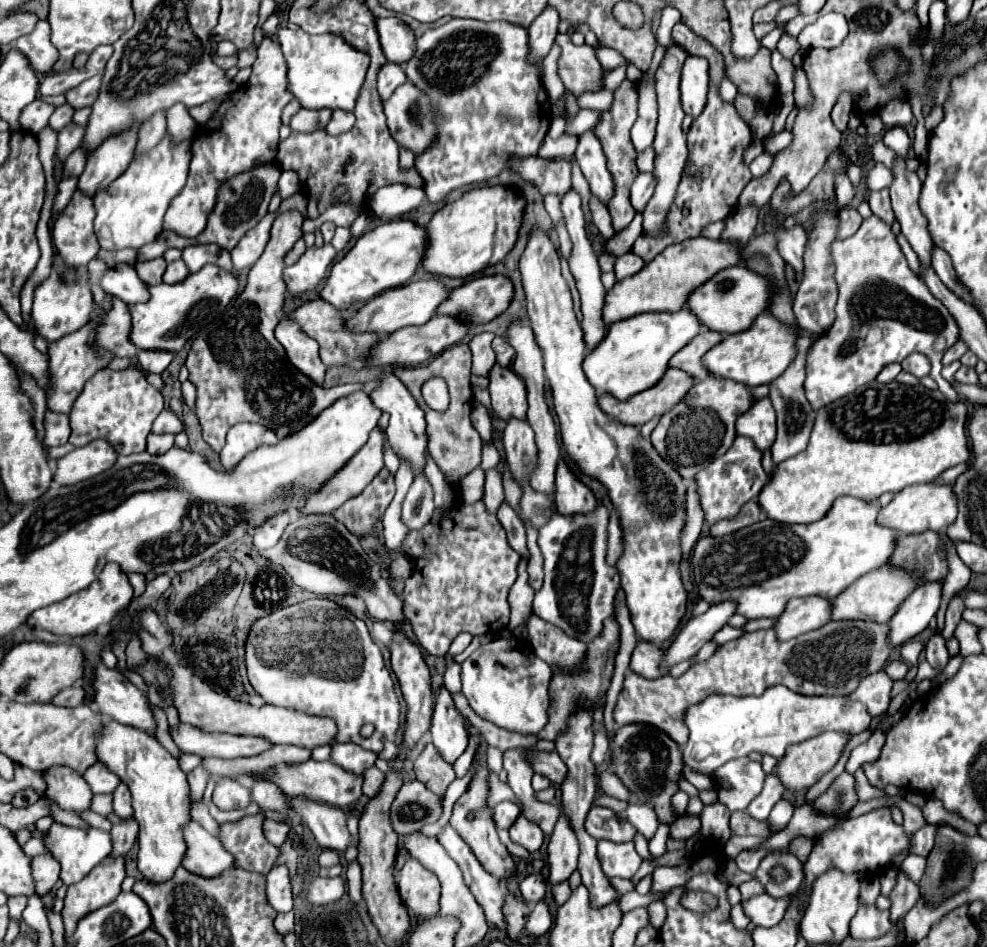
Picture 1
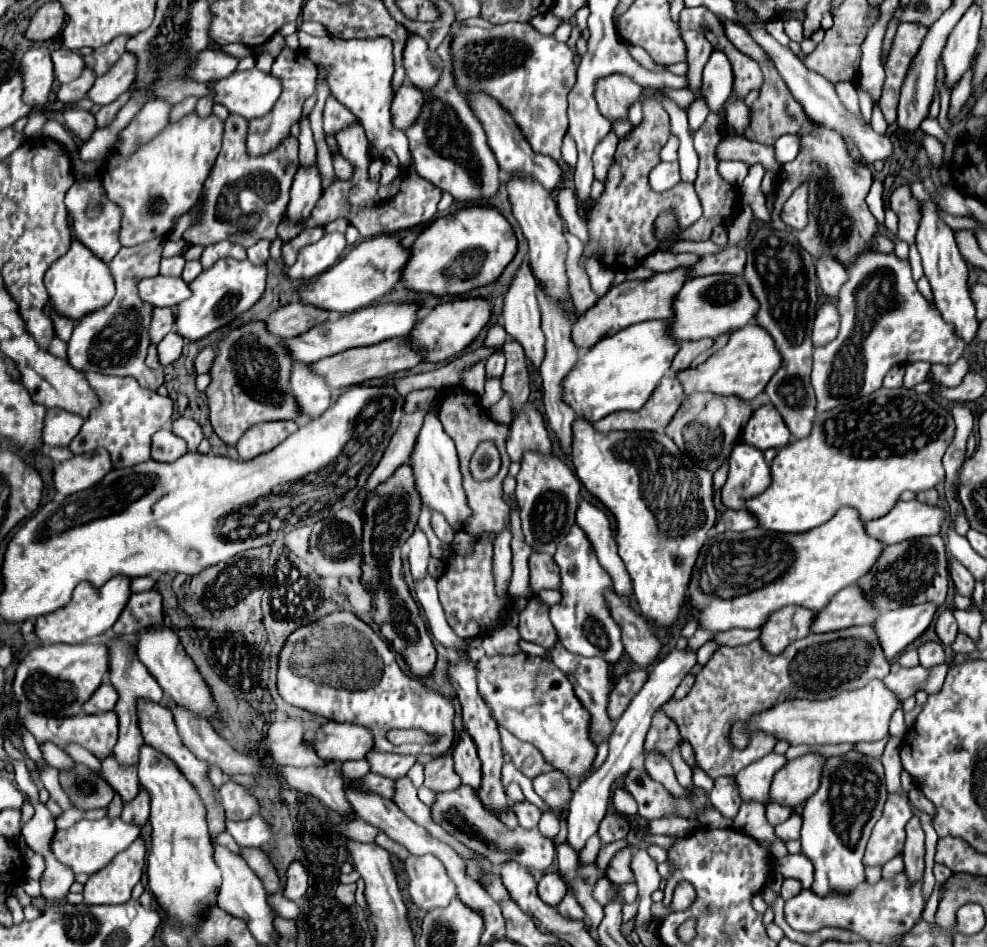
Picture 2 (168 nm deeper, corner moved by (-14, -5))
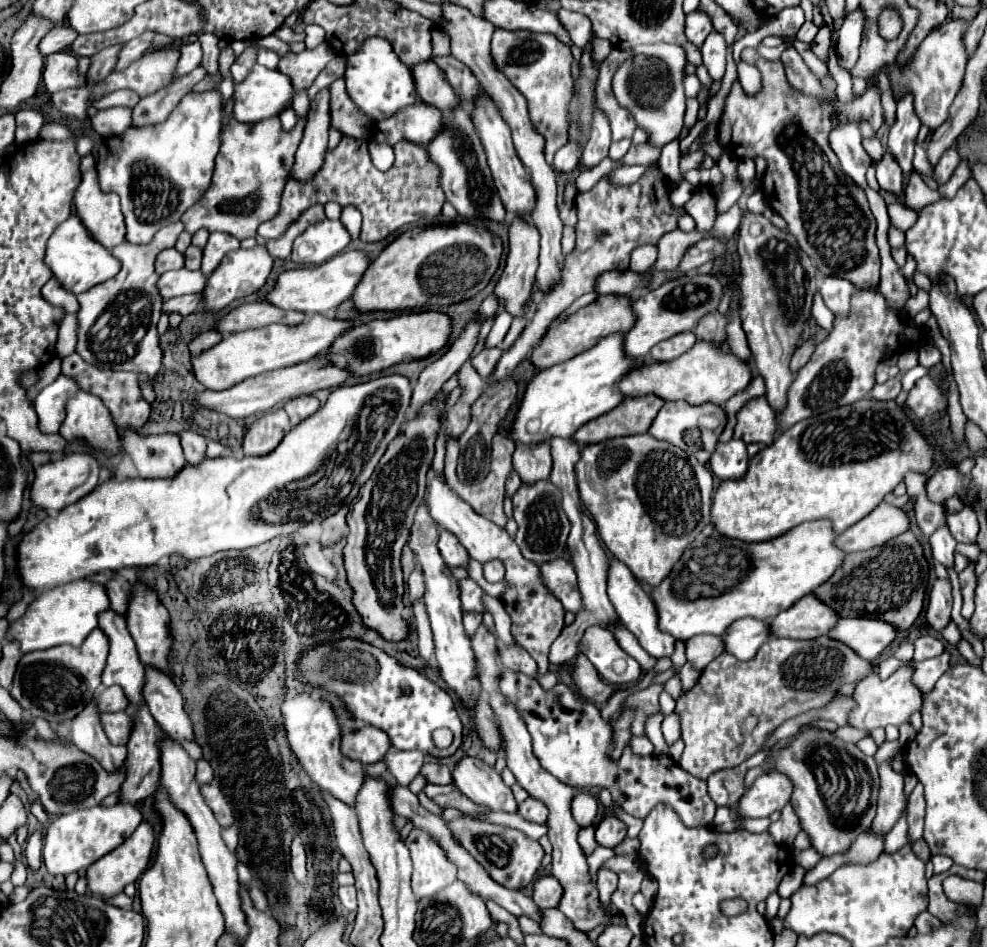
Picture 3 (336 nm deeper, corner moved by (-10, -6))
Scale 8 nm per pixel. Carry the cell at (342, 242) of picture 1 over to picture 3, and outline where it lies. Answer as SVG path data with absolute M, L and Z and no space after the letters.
M343 207L341 223L345 225L345 229L349 231L349 235L351 235L353 239L359 237L359 229L361 229L361 213L359 213L355 207Z

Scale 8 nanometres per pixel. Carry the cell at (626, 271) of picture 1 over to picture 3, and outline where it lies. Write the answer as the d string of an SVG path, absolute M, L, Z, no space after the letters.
M709 237L709 239L701 239L697 243L693 243L681 257L679 261L679 273L687 273L691 269L701 267L703 263L707 263L709 259L719 259L723 257L727 245L719 243L717 239Z

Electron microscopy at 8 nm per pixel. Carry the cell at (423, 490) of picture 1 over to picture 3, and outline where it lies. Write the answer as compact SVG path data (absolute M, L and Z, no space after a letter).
M445 529L441 531L437 547L439 547L439 551L441 551L441 555L443 555L443 559L445 559L447 565L461 565L461 567L467 565L467 559L469 559L467 551L455 539L455 535L451 535L449 531L445 531Z

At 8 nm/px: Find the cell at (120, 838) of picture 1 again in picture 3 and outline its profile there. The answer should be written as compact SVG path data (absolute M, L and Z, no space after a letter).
M143 707L139 727L135 727L135 735L127 743L127 777L121 785L121 803L137 805L155 791L159 781L159 751L155 743L159 735L165 737L165 731L151 719L147 707Z

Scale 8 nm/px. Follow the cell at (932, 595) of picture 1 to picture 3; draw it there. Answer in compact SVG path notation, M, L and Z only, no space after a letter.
M839 619L839 623L829 631L833 639L851 645L867 661L875 661L897 633L899 629L893 623L881 619Z

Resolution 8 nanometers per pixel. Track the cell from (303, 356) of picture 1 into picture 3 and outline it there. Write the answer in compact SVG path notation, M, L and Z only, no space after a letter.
M299 395L299 397L295 397L295 399L289 399L289 401L283 405L283 409L287 411L291 423L297 425L297 423L301 423L303 419L307 419L309 415L313 415L313 413L319 409L319 405L321 405L321 403L319 403L319 399L317 399L315 395Z

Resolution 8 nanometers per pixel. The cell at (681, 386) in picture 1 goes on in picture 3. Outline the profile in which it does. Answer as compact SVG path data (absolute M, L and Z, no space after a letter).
M657 395L627 397L625 403L621 403L619 407L615 407L615 411L611 411L611 415L603 415L603 419L595 419L587 423L587 427L579 429L575 441L579 445L587 445L611 437L647 433L655 415L659 413L659 407L663 405L665 401Z

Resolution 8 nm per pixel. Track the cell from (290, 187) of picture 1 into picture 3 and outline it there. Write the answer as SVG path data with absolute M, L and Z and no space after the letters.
M299 93L299 95L295 97L295 101L293 101L293 111L295 111L297 117L301 117L301 119L307 117L307 113L309 113L309 99L307 99L305 93Z

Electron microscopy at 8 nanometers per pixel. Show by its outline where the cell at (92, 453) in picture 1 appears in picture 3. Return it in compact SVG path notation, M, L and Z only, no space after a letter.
M65 455L61 459L53 459L35 469L35 481L31 487L31 501L37 507L61 511L67 503L75 503L79 495L87 495L99 485L101 467L93 455Z

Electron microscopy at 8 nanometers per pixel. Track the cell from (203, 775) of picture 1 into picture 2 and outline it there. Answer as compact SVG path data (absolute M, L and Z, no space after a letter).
M222 832L221 836L216 836L213 839L213 843L221 844L221 846L225 846L225 848L229 848L231 852L235 852L237 856L241 856L241 846L227 834L227 832Z

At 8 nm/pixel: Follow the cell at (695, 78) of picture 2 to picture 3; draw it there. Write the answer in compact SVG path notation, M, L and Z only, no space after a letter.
M693 11L687 15L687 21L685 21L685 35L687 39L697 47L701 49L707 35L713 31L711 27L711 19L707 19L707 15L699 13L699 11Z

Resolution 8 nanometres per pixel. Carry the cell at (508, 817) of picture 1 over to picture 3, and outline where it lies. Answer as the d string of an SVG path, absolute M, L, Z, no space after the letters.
M525 799L523 803L519 803L517 813L531 823L545 823L547 821L547 807L543 807L543 803L539 803L537 799Z

